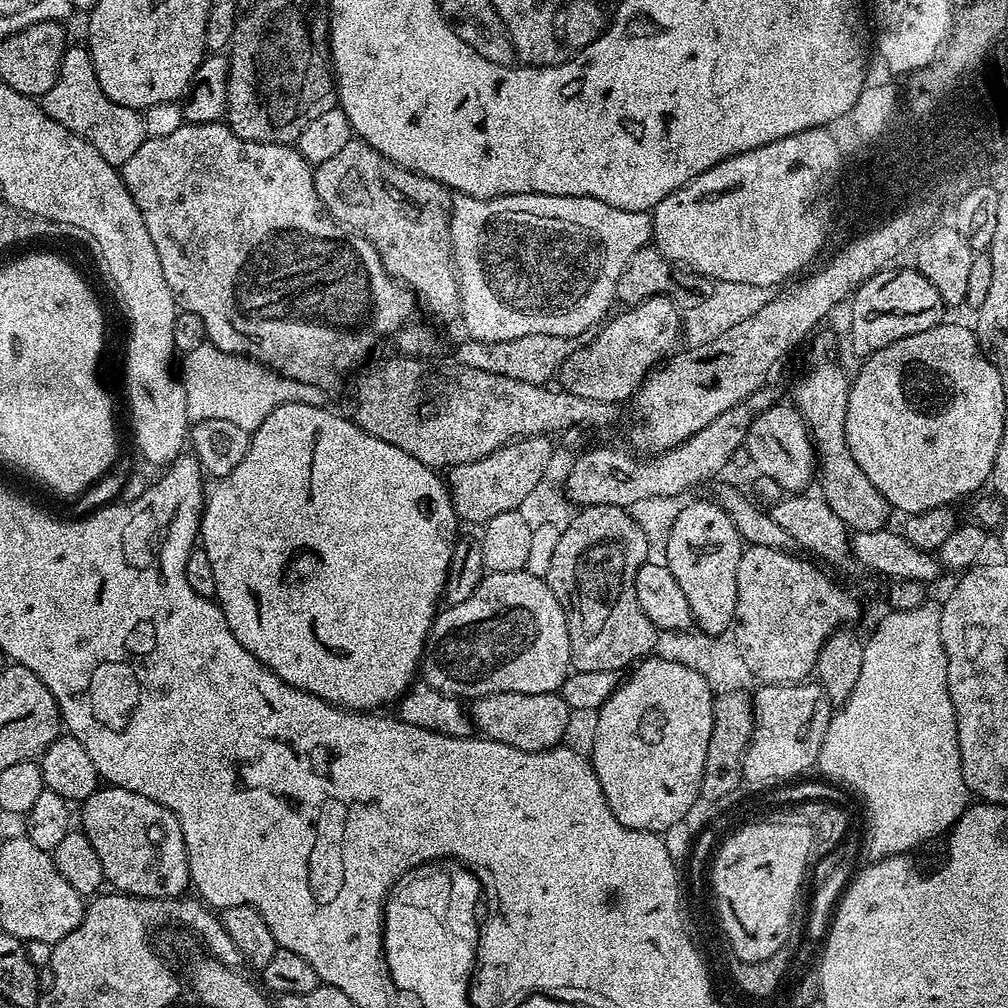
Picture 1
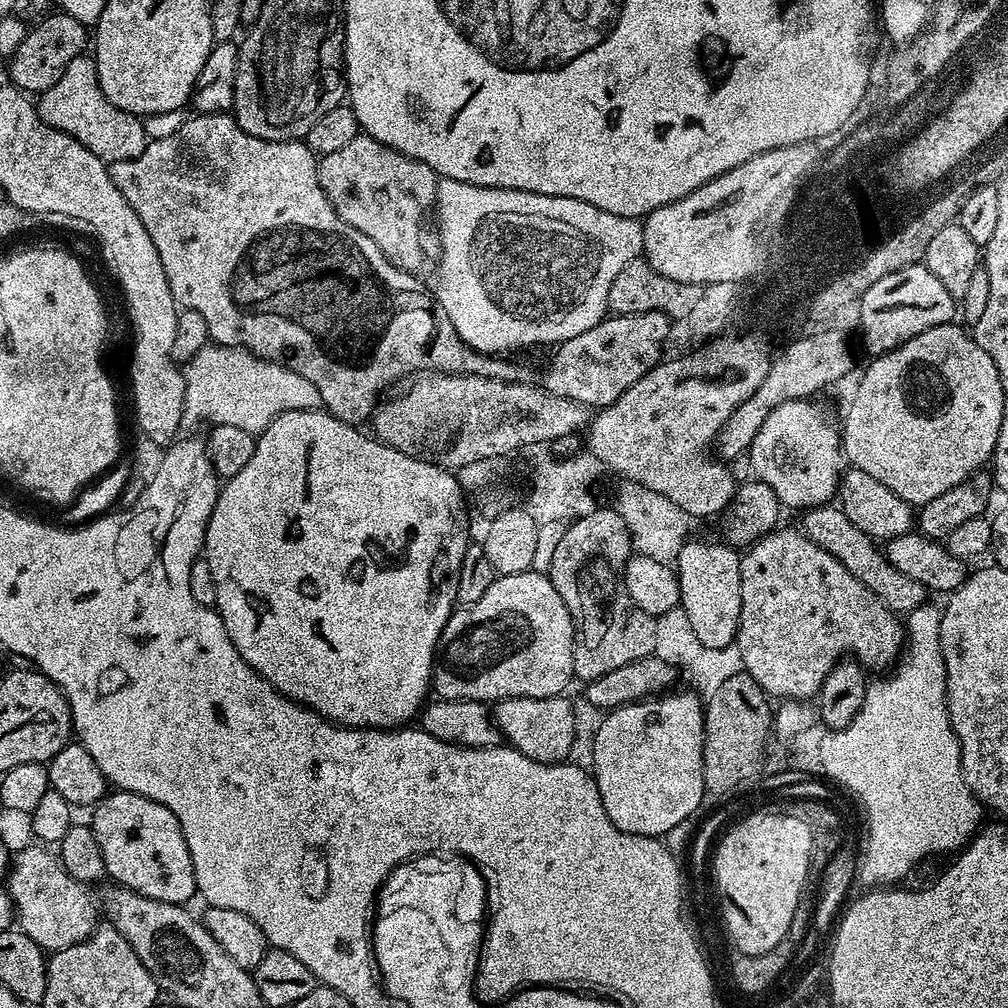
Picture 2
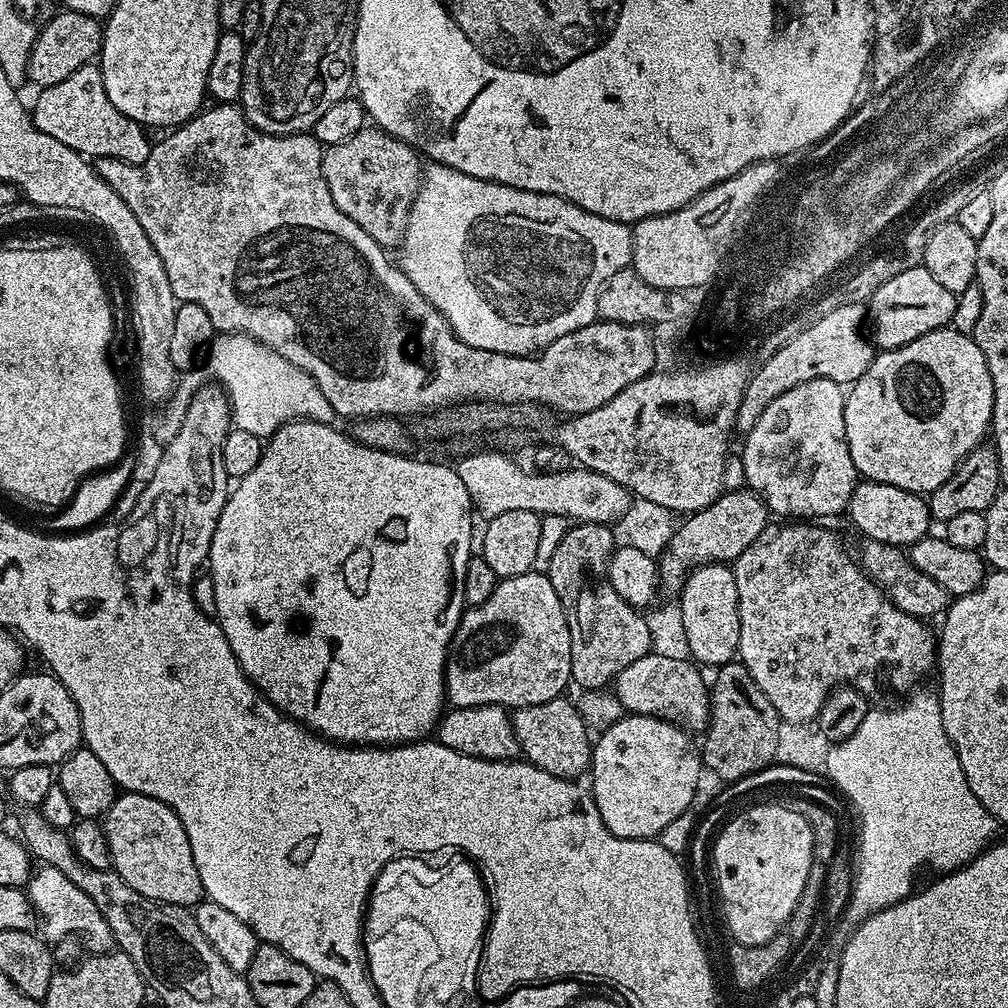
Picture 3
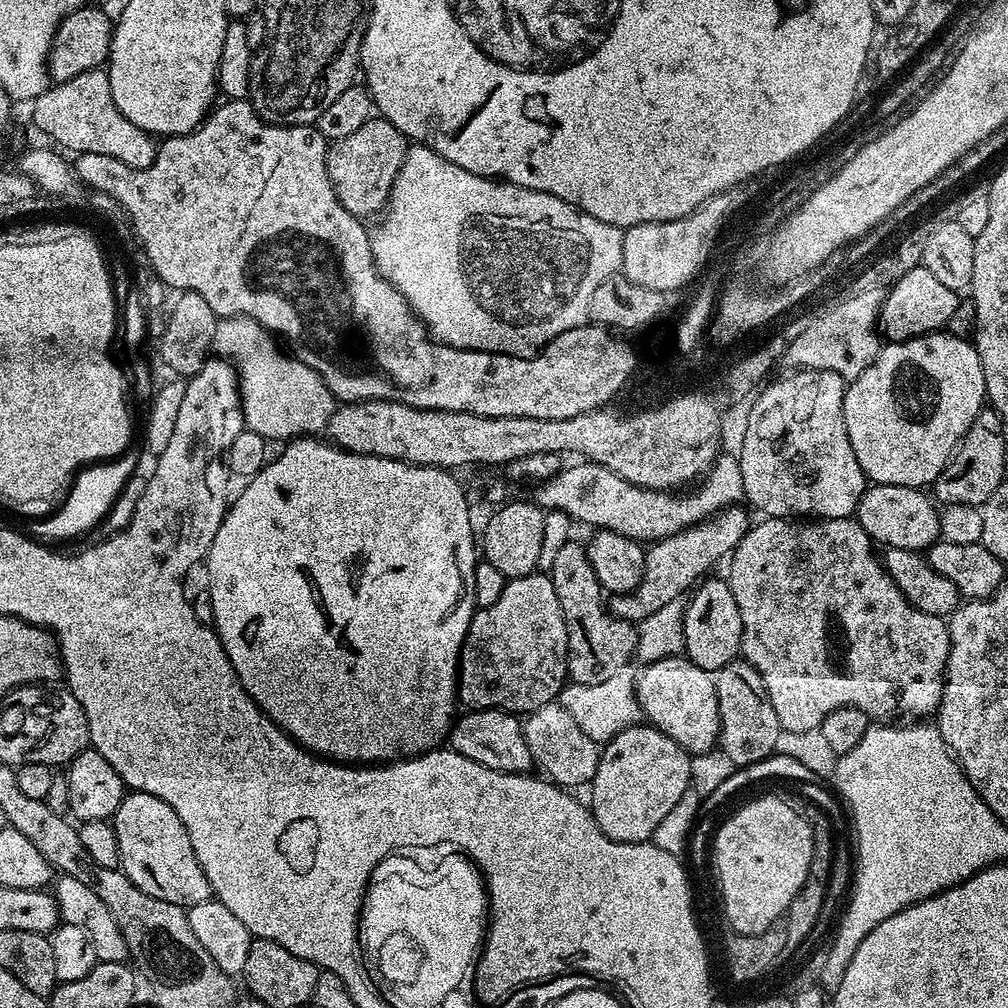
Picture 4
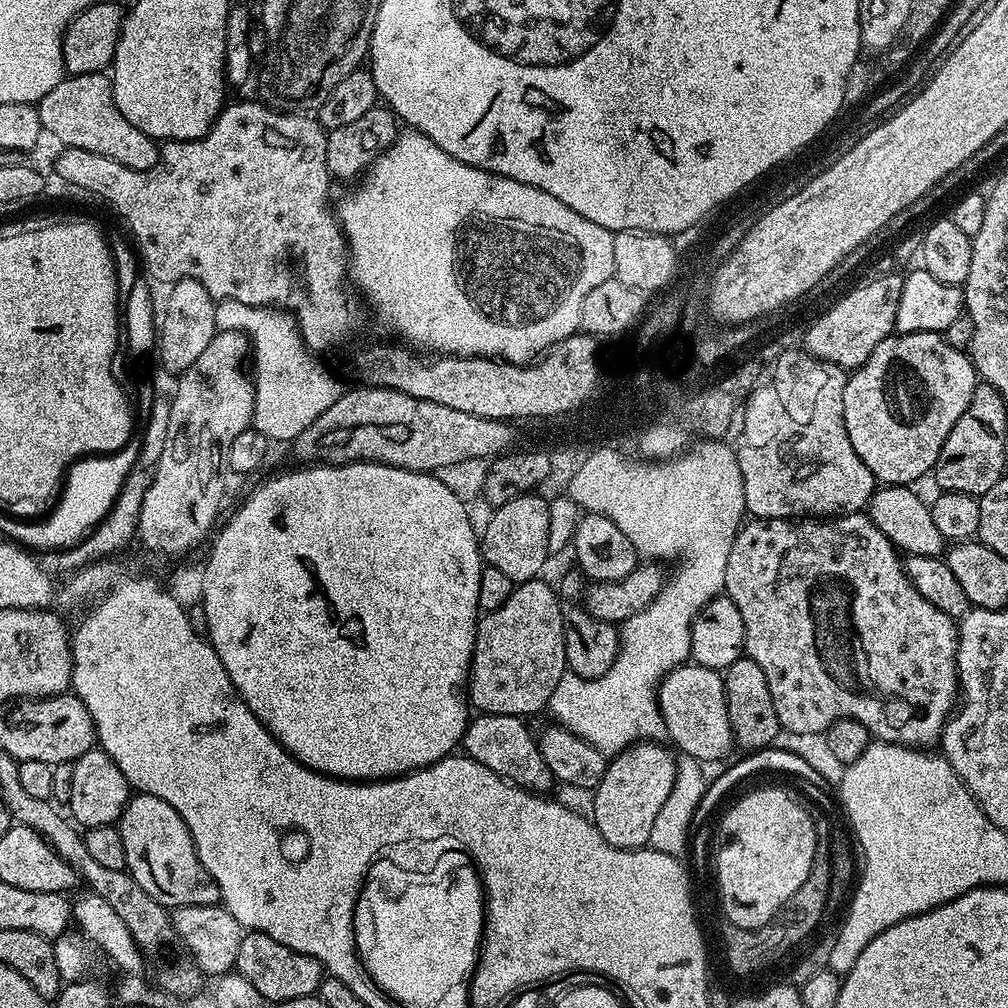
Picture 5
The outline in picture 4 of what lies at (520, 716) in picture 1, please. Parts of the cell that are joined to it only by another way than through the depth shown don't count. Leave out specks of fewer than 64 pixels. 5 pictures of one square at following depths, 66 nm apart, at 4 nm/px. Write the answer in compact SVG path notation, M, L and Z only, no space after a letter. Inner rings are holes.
M553 702L538 710L527 713L523 717L524 737L526 746L530 746L533 765L553 784L560 785L565 790L577 790L591 785L594 774L598 774L598 762L602 751L601 745L590 738L578 727L578 722L559 704Z

